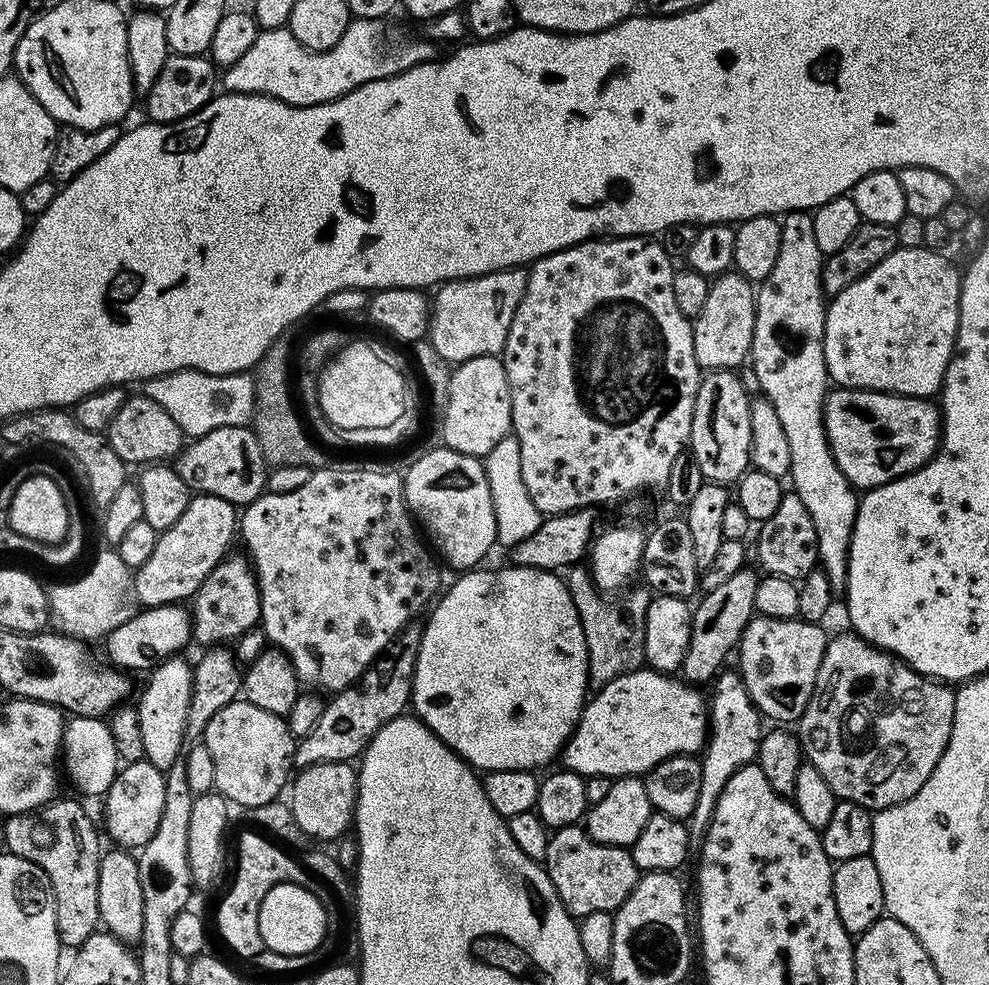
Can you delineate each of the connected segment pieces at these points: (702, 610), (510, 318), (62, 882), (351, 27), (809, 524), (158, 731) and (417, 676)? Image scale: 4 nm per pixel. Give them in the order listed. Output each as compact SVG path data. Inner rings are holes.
M751 567L740 568L738 574L733 574L727 582L722 582L722 586L714 586L714 590L704 592L699 597L700 605L697 603L693 607L690 646L680 667L687 683L693 686L711 685L727 665L724 663L727 662L728 655L737 651L742 634L756 612L754 594L758 591L760 576L757 569Z
M523 267L503 268L500 272L488 272L484 276L469 276L466 280L449 280L437 287L436 300L431 301L432 318L430 321L430 339L434 350L438 350L438 354L442 354L442 358L446 358L448 363L455 366L469 360L470 358L478 358L479 356L500 356L506 346L506 334L510 334L510 322L514 322L514 310L518 310L518 302L522 302L522 294L526 290L526 282L528 281L528 273Z
M56 798L32 812L9 815L4 821L4 844L13 856L21 856L46 874L56 896L58 938L65 949L80 948L101 927L98 910L100 836L88 812L76 800Z
M349 19L346 34L342 34L338 46L330 46L325 52L311 52L302 46L287 26L257 31L254 46L250 46L234 66L223 69L223 87L230 92L278 98L301 108L337 100L366 82L396 76L416 64L437 59L437 45L431 39L407 40L404 36L391 36L384 26L384 20Z
M794 490L785 491L782 502L778 502L778 510L774 510L774 514L770 518L766 518L759 525L756 536L756 552L754 548L754 560L763 571L770 576L781 576L787 580L795 580L797 582L806 578L806 574L817 571L820 555L818 554L818 533L814 531L814 522L810 518L810 513L806 511L806 506L802 502L802 498L798 498L798 494Z
M169 658L160 661L147 673L148 685L140 696L140 704L135 705L138 714L138 726L142 726L142 750L144 759L149 760L155 768L166 770L178 758L178 754L185 751L184 727L186 726L186 714L188 713L188 697L192 695L192 669L191 663L180 660L184 658Z
M519 566L507 567L492 568L489 572L480 572L484 570L465 571L461 575L464 576L461 580L456 580L449 586L448 593L446 593L446 588L443 595L435 601L431 611L427 613L427 616L429 615L428 622L426 621L423 625L416 669L413 672L410 704L412 708L416 707L414 709L415 715L431 732L438 734L438 738L442 738L442 742L446 742L446 746L450 746L473 768L484 772L514 770L515 768L540 770L543 764L550 763L555 756L557 759L563 753L568 739L572 737L576 730L576 723L580 721L580 716L584 713L586 697L590 692L586 634L582 630L582 622L578 618L574 598L570 598L568 593L567 583L554 572L543 572L537 568L522 568Z

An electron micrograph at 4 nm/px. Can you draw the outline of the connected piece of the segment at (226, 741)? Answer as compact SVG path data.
M238 698L210 718L202 742L210 750L210 758L214 758L215 791L233 805L241 804L244 810L265 806L275 801L283 788L285 791L297 745L285 717Z

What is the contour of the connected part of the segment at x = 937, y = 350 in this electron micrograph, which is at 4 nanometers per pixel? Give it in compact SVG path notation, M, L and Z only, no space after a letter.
M897 248L890 258L878 262L870 274L858 278L842 294L831 297L824 314L824 357L828 367L828 375L833 385L841 388L862 388L865 392L893 392L896 396L922 396L932 398L944 387L944 375L948 363L952 361L952 352L956 349L956 335L960 329L960 282L962 276L950 261L939 251L931 248Z

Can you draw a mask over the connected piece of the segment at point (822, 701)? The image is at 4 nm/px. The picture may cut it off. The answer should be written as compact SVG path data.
M845 630L841 636L833 635L829 639L826 650L822 654L822 666L818 666L818 678L814 682L812 697L798 721L800 746L804 750L807 763L816 767L818 774L822 774L822 778L826 778L826 786L830 786L830 790L834 790L837 800L858 802L858 806L878 813L884 808L898 806L902 802L914 798L914 794L918 794L918 790L922 790L926 778L930 778L930 774L934 774L934 766L938 766L938 758L942 758L942 754L950 742L950 730L954 726L955 701L956 693L947 683L931 680L929 676L918 674L909 664L897 660L892 653L875 648L874 645L867 644L855 632Z

